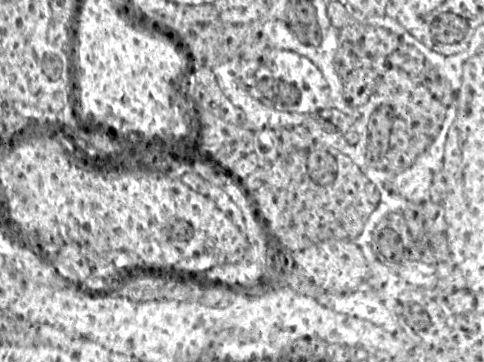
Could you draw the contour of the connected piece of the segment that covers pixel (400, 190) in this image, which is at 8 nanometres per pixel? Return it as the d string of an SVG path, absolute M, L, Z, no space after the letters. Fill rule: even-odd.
M453 103L447 108L445 120L441 131L428 149L408 169L402 172L389 172L369 166L365 159L364 137L359 136L359 142L355 145L346 145L341 153L348 156L375 185L379 192L379 202L375 210L370 214L355 244L361 249L368 263L376 261L377 257L372 249L372 234L377 223L389 213L403 213L409 205L421 204L430 200L430 185L436 173L442 171L444 164L444 149L449 129L457 116L457 106Z

